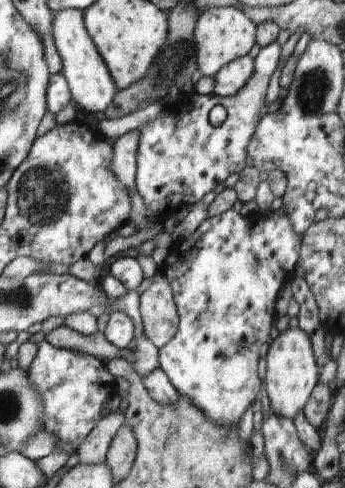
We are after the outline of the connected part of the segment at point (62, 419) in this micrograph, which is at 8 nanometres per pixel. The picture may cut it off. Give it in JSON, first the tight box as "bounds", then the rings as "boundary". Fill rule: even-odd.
{"bounds":[27,339,116,454],"boundary":[[[47,339],[38,344],[27,374],[45,406],[41,418],[43,429],[56,436],[53,452],[73,454],[103,418],[103,405],[116,393],[115,376],[106,367],[106,362],[101,362],[95,355],[51,346]]]}

